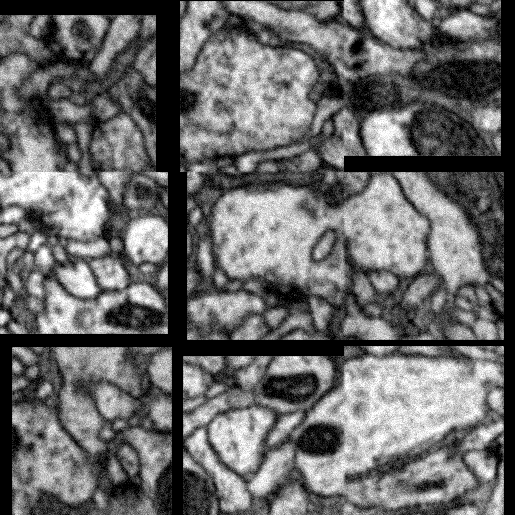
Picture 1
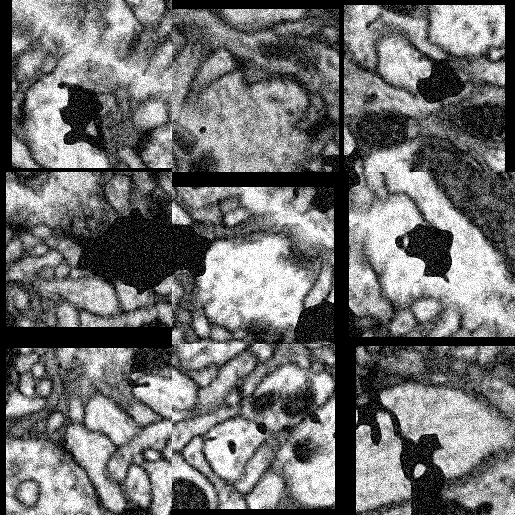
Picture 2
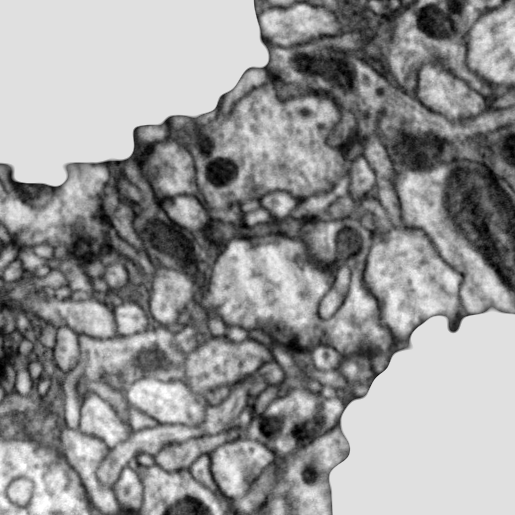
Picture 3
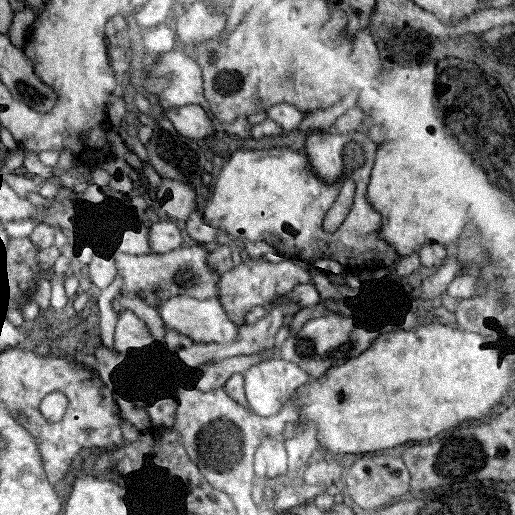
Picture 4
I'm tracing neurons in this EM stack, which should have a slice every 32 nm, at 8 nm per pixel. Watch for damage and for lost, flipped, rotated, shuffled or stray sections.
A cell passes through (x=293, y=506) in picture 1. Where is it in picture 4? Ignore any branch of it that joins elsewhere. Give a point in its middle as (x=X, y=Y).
(x=323, y=473)

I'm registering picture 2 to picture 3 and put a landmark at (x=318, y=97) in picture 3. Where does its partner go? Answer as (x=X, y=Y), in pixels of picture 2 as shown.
(x=284, y=82)

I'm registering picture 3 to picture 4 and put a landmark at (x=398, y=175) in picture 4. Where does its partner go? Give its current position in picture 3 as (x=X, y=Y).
(x=392, y=261)

